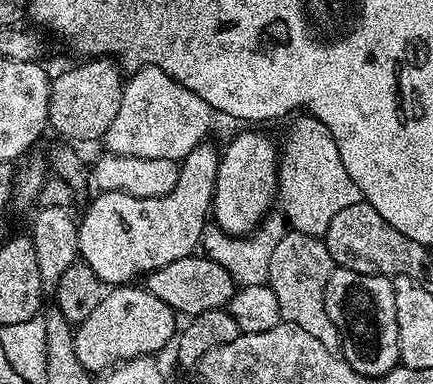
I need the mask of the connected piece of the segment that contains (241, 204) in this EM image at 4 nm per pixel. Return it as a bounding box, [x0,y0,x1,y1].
[212,132,280,236]

